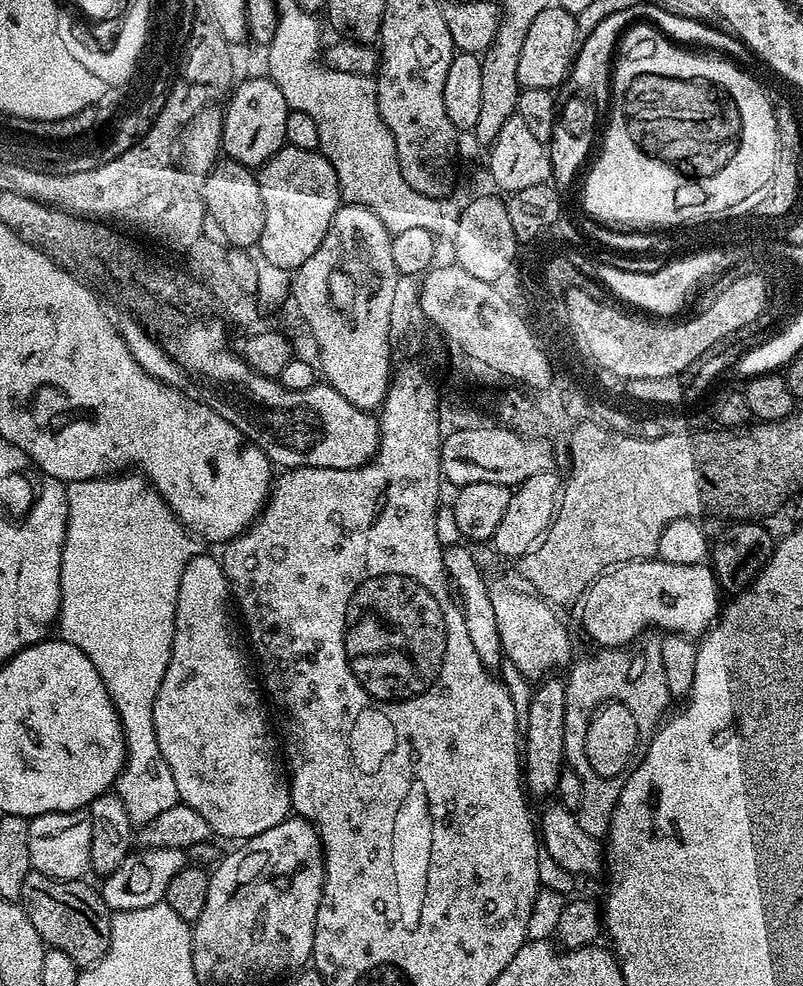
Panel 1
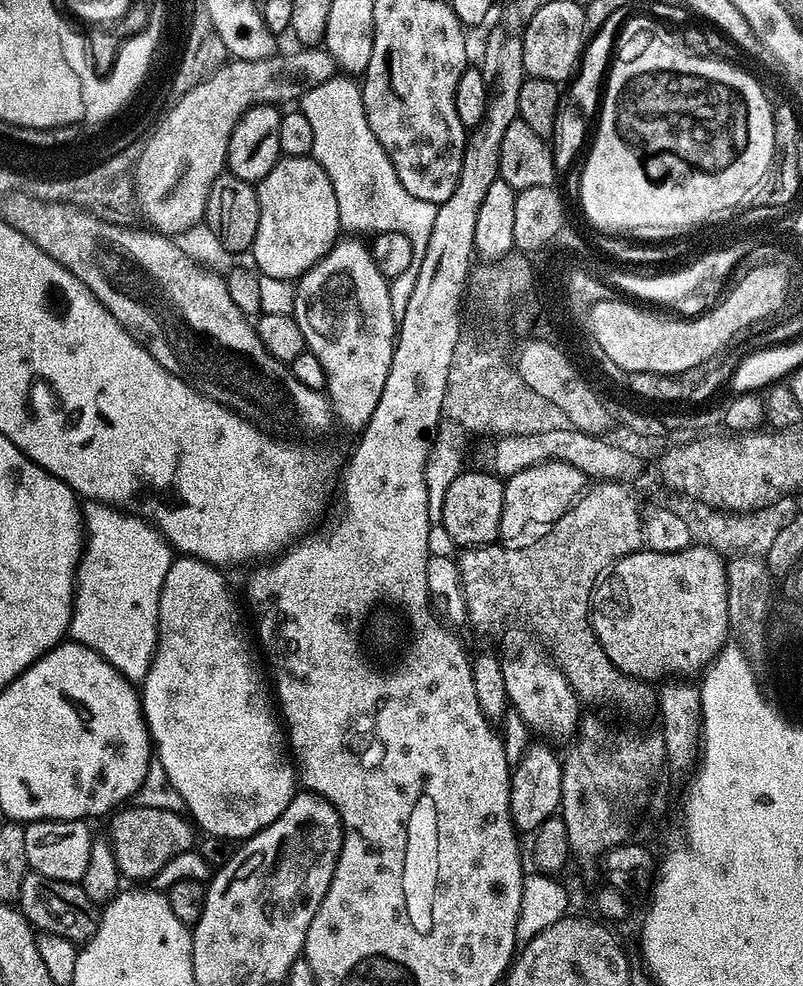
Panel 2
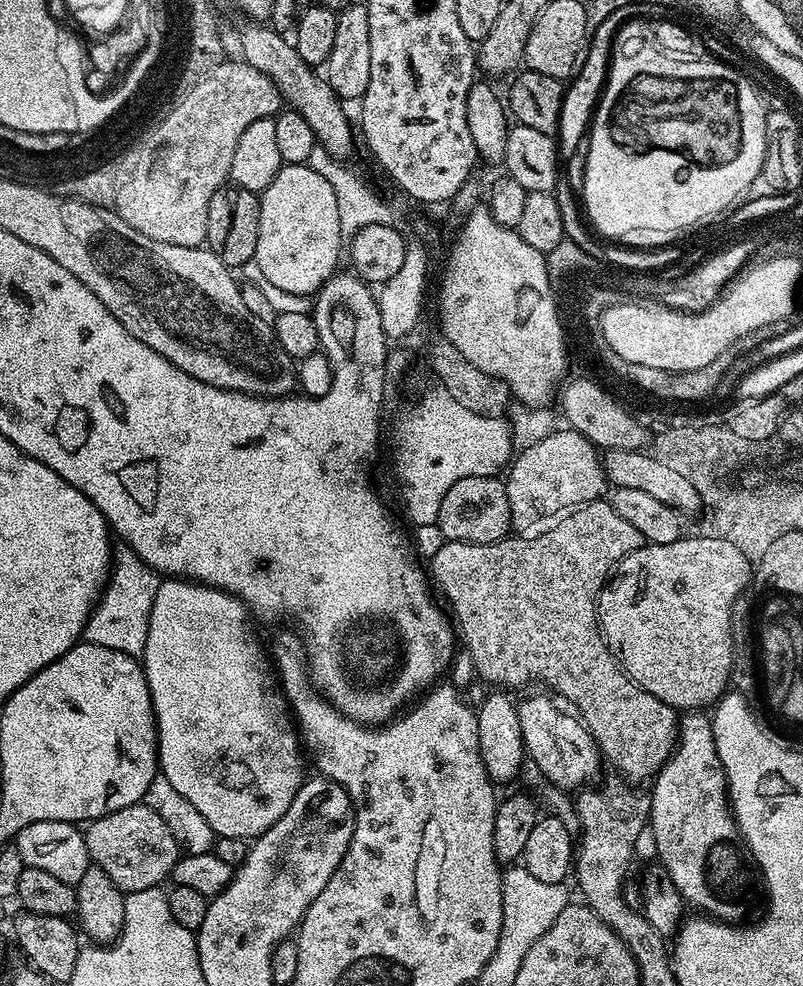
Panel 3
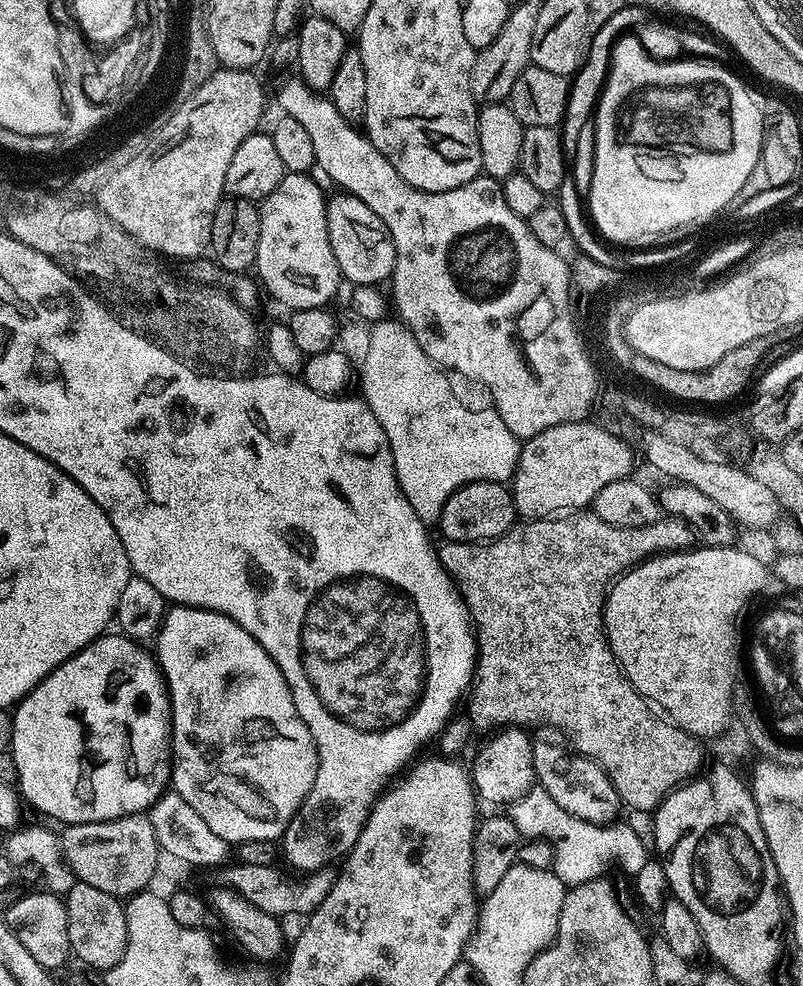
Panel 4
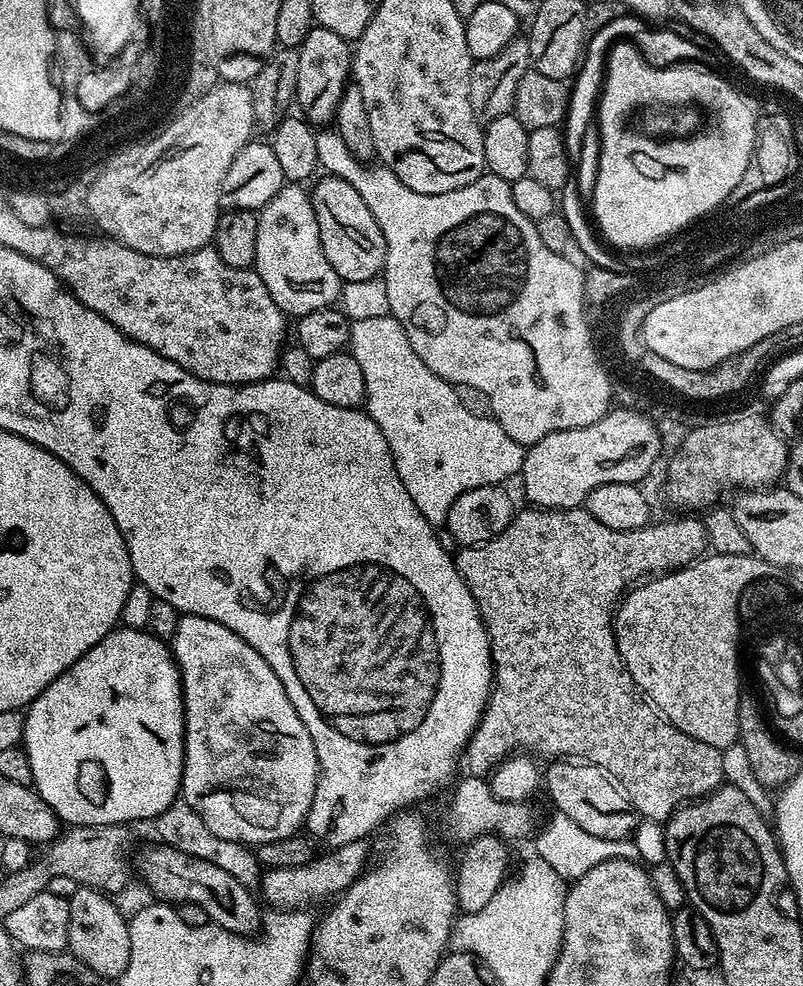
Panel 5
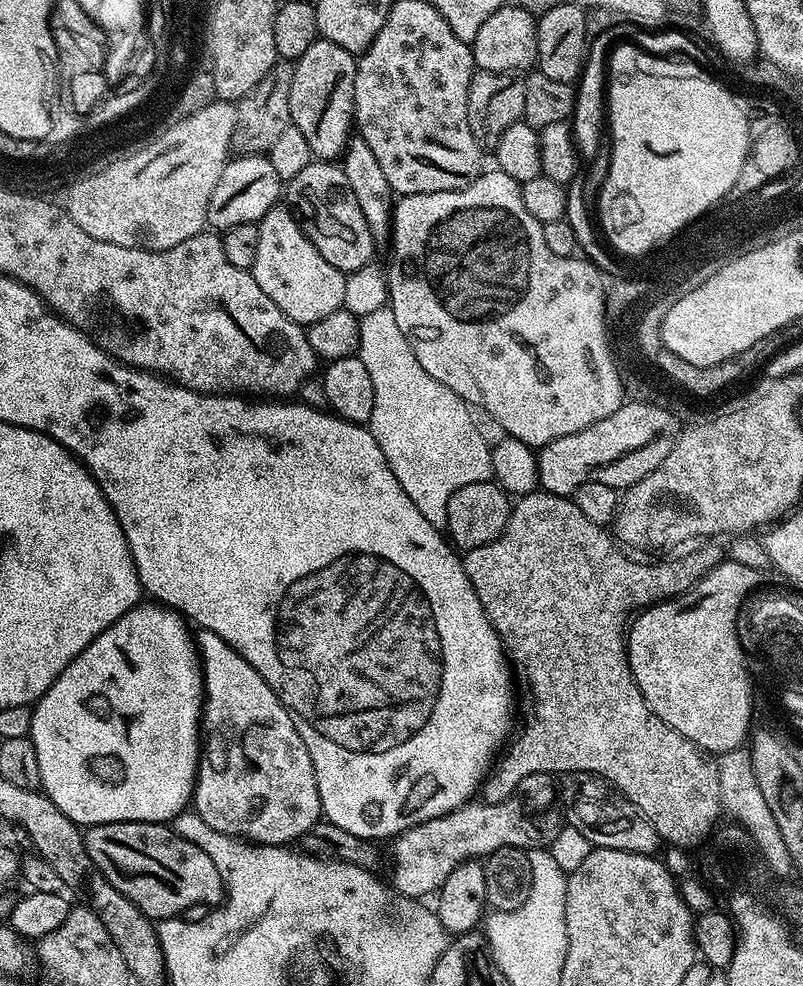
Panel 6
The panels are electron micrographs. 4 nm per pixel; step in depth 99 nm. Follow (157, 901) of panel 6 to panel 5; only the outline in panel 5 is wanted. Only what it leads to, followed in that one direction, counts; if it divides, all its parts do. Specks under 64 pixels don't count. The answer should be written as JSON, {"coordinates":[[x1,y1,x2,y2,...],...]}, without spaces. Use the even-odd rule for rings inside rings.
{"coordinates":[[163,842,155,843,142,849,140,853,135,853,134,872,148,883,148,888,156,895,153,897,157,901,173,906,197,904,202,906,202,910,206,910,208,919,213,924,239,936,259,933,262,927,262,911,256,906,257,897,249,885,234,878,234,874,222,870,222,866,214,866,214,862,182,854,182,850,174,850]]}

